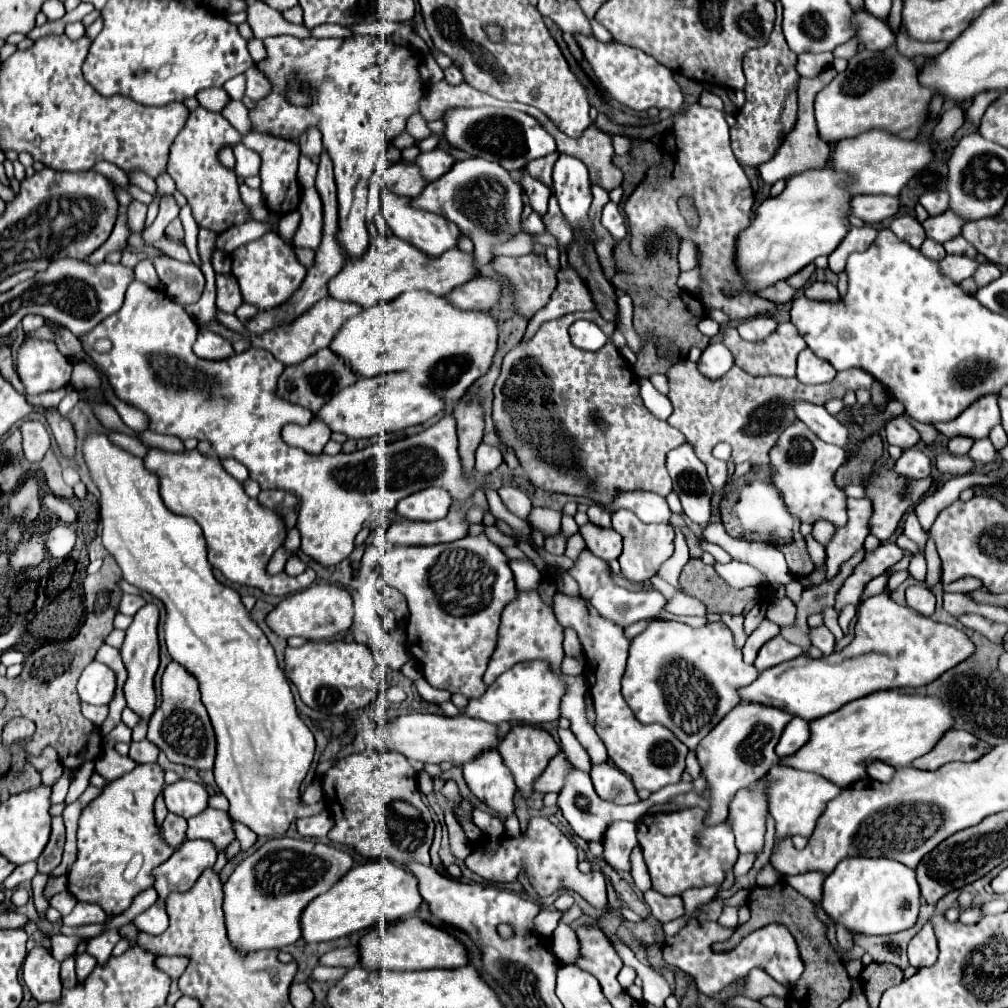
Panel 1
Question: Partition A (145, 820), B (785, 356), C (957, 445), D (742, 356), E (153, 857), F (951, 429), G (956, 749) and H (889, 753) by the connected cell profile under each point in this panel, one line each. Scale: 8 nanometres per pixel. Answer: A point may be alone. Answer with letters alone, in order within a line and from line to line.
A E
B D
C
F
G
H

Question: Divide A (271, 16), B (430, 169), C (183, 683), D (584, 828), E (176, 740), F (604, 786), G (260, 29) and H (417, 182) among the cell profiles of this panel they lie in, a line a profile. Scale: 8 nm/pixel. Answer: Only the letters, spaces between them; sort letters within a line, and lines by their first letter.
A G
B
C E
D
F
H

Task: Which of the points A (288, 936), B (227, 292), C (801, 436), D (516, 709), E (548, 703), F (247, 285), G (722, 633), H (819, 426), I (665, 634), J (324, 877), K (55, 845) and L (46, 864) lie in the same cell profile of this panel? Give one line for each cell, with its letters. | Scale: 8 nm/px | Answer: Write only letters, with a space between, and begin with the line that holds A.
A J
B
C
D E
F
G I
H
K L

